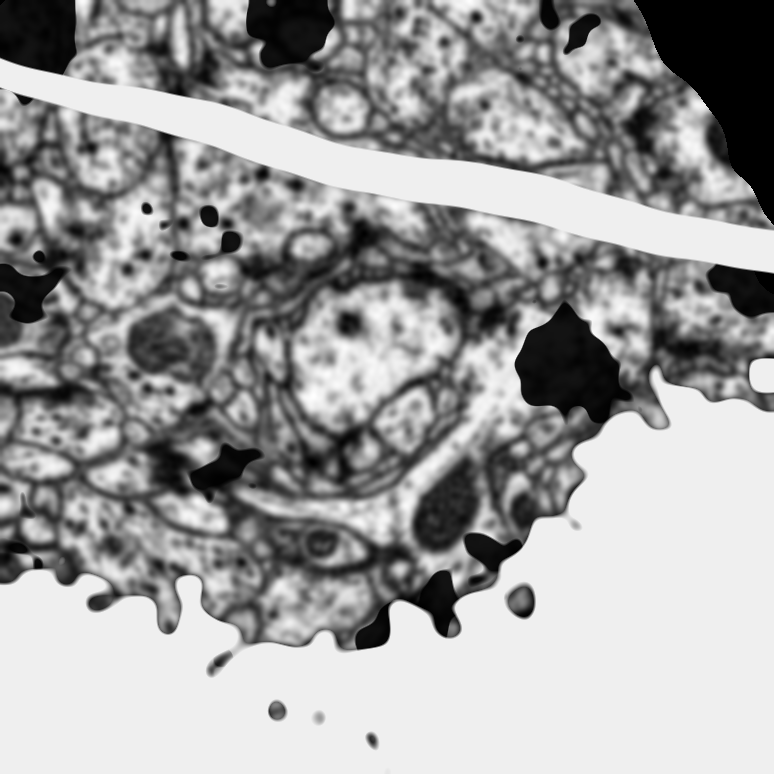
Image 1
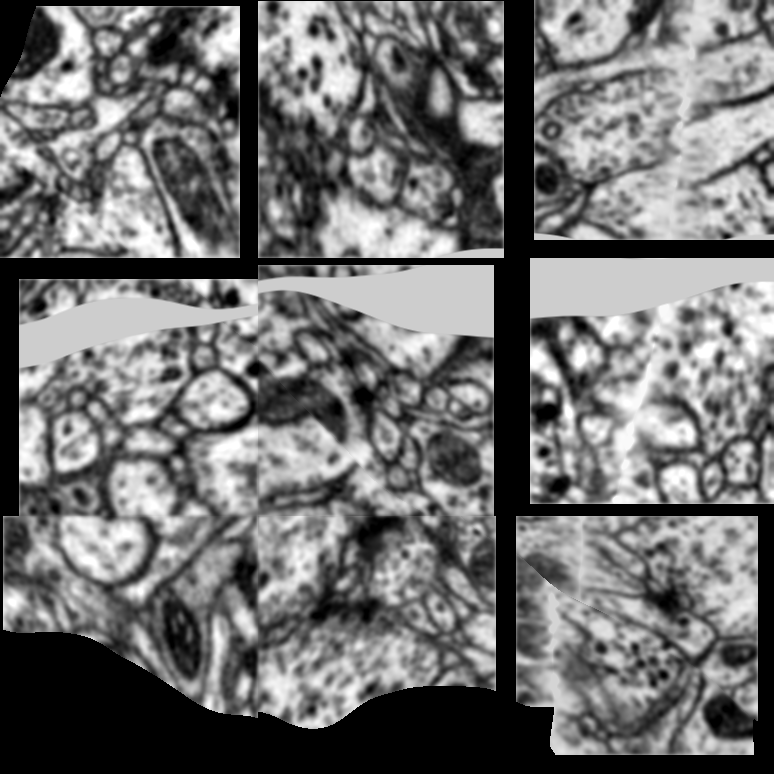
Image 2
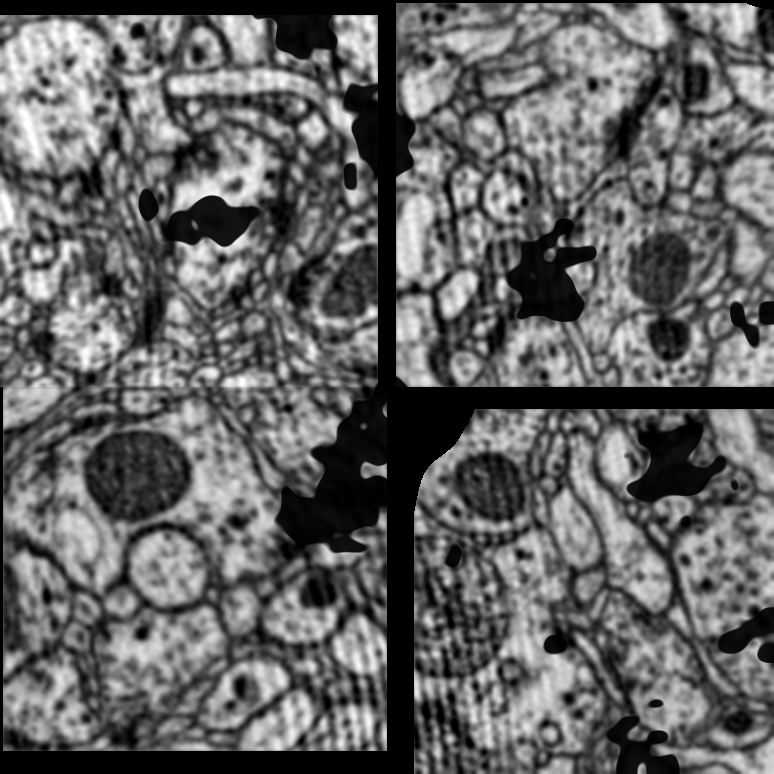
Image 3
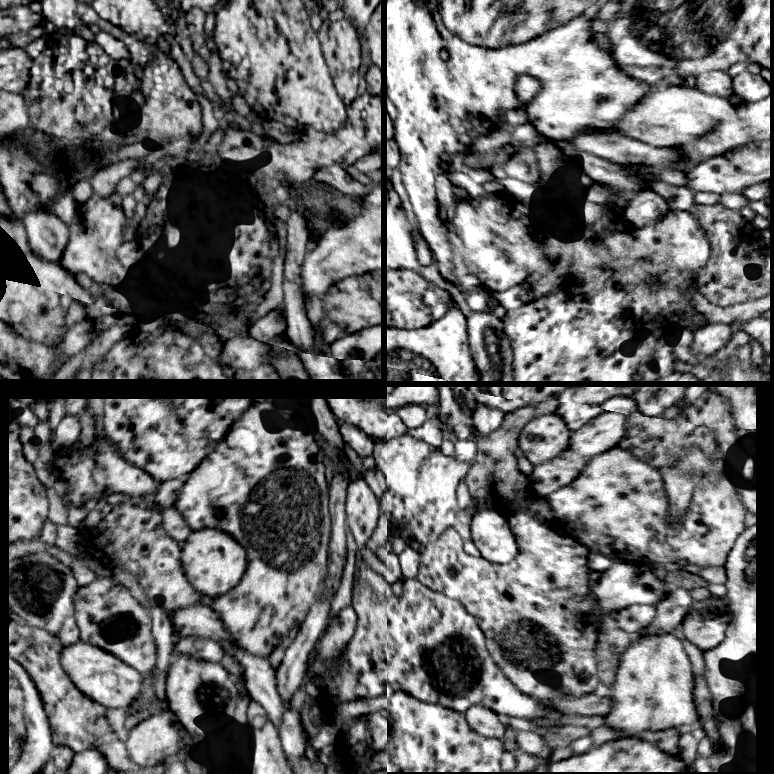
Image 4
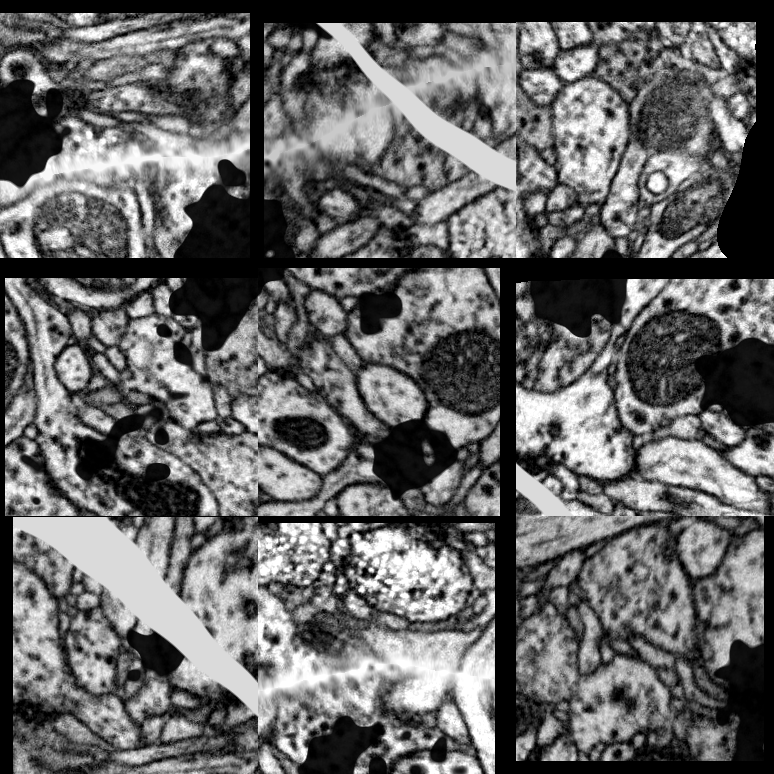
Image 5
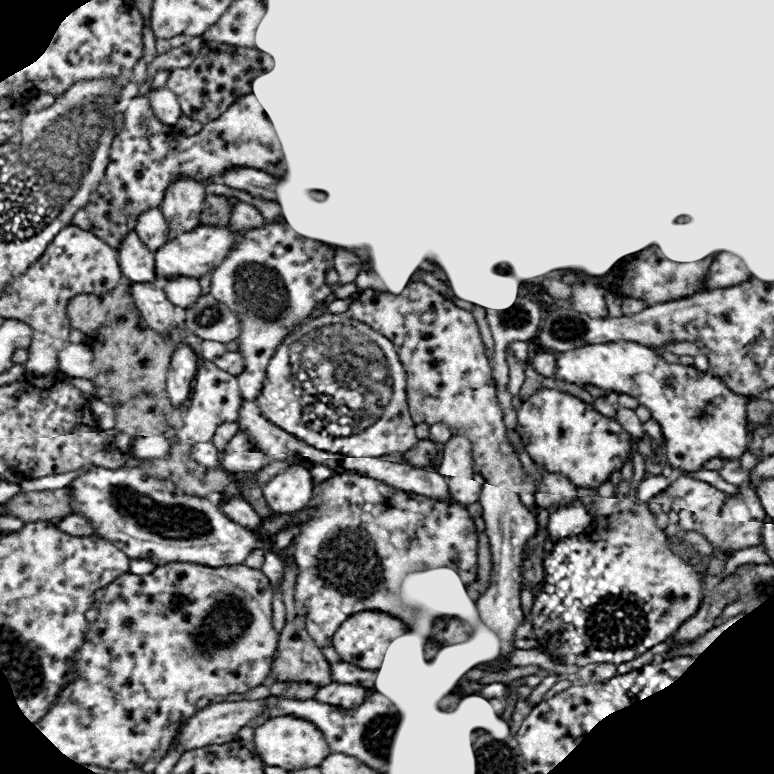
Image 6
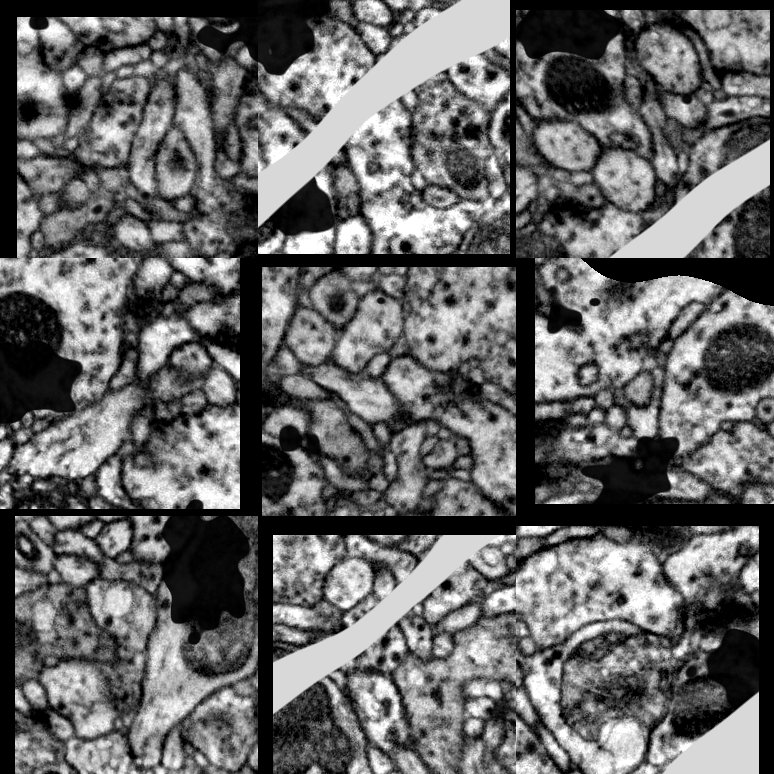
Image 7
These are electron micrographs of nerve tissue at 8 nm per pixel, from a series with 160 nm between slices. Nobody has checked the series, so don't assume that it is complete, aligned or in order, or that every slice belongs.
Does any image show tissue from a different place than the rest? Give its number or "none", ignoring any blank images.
none

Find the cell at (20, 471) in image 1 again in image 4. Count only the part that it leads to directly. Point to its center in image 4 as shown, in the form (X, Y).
(544, 438)

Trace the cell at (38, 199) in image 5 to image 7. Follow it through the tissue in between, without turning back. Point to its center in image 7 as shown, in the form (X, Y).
(604, 690)

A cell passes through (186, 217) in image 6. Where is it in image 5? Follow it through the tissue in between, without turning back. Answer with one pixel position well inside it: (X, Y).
(347, 239)

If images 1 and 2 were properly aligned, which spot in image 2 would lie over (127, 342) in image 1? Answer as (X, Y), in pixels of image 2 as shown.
(473, 497)

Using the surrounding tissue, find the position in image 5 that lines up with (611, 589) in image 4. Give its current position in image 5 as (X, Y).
(560, 219)

